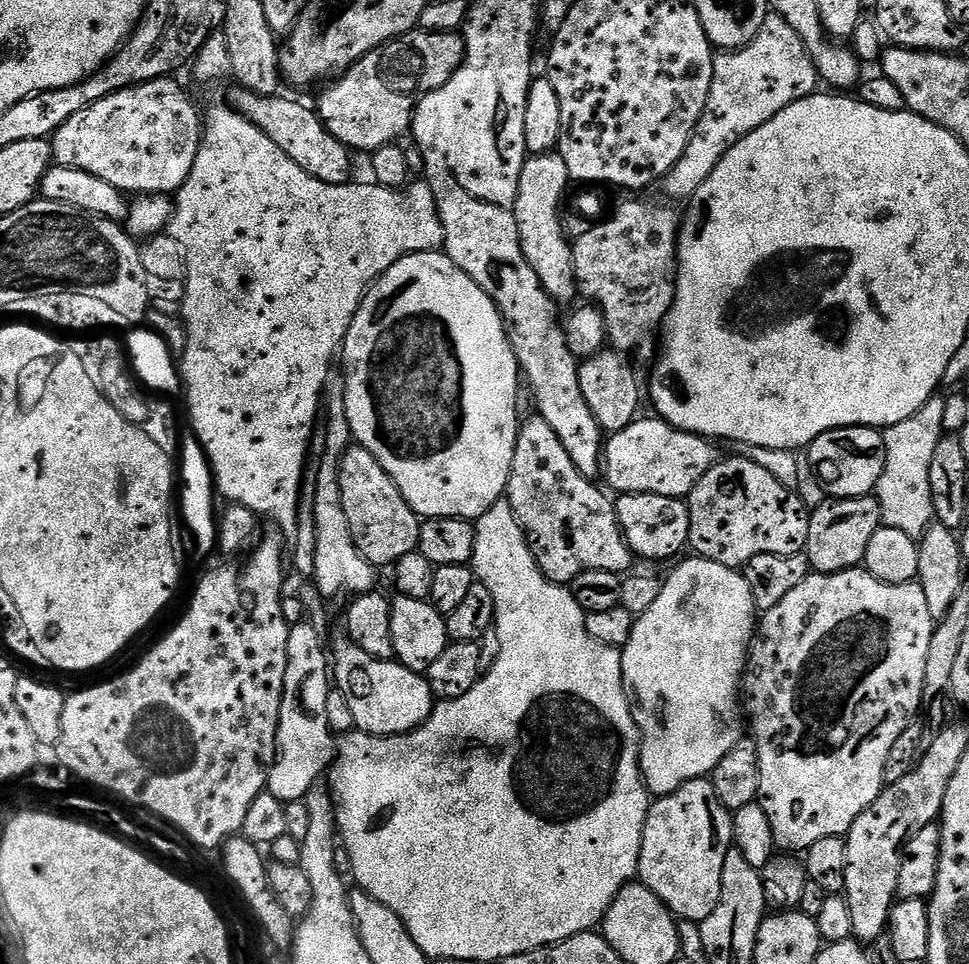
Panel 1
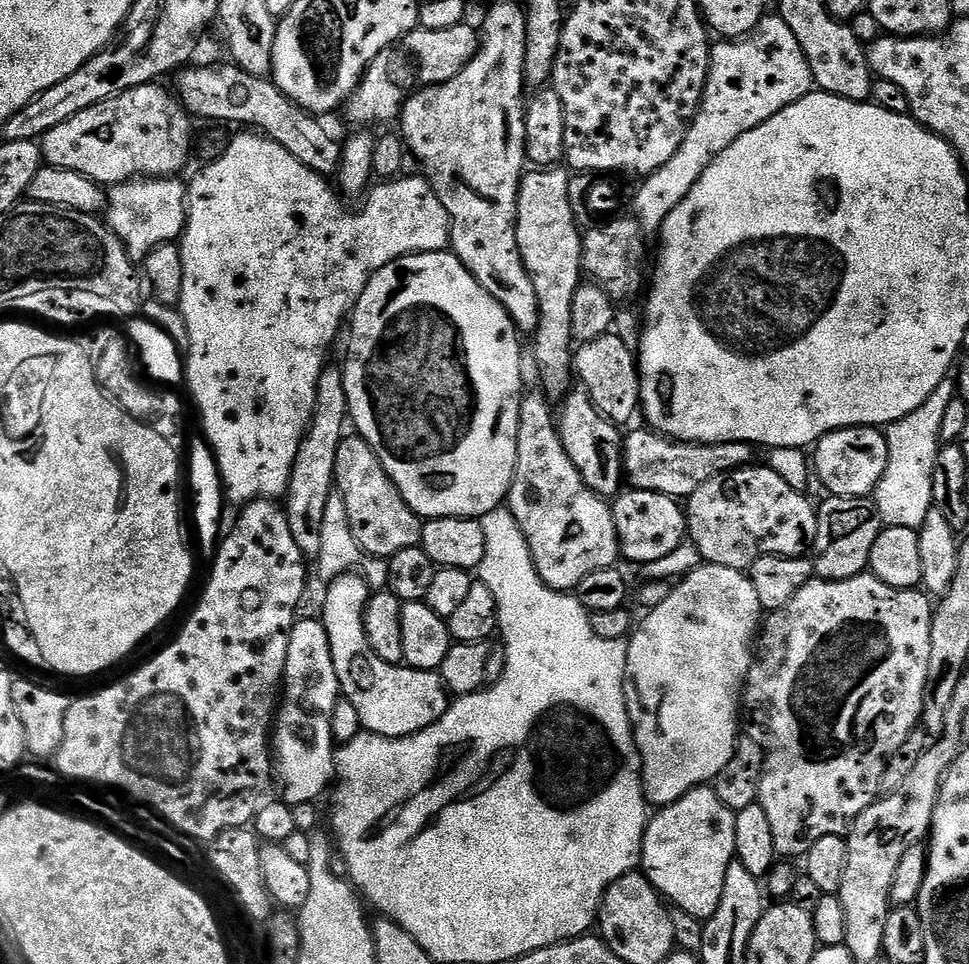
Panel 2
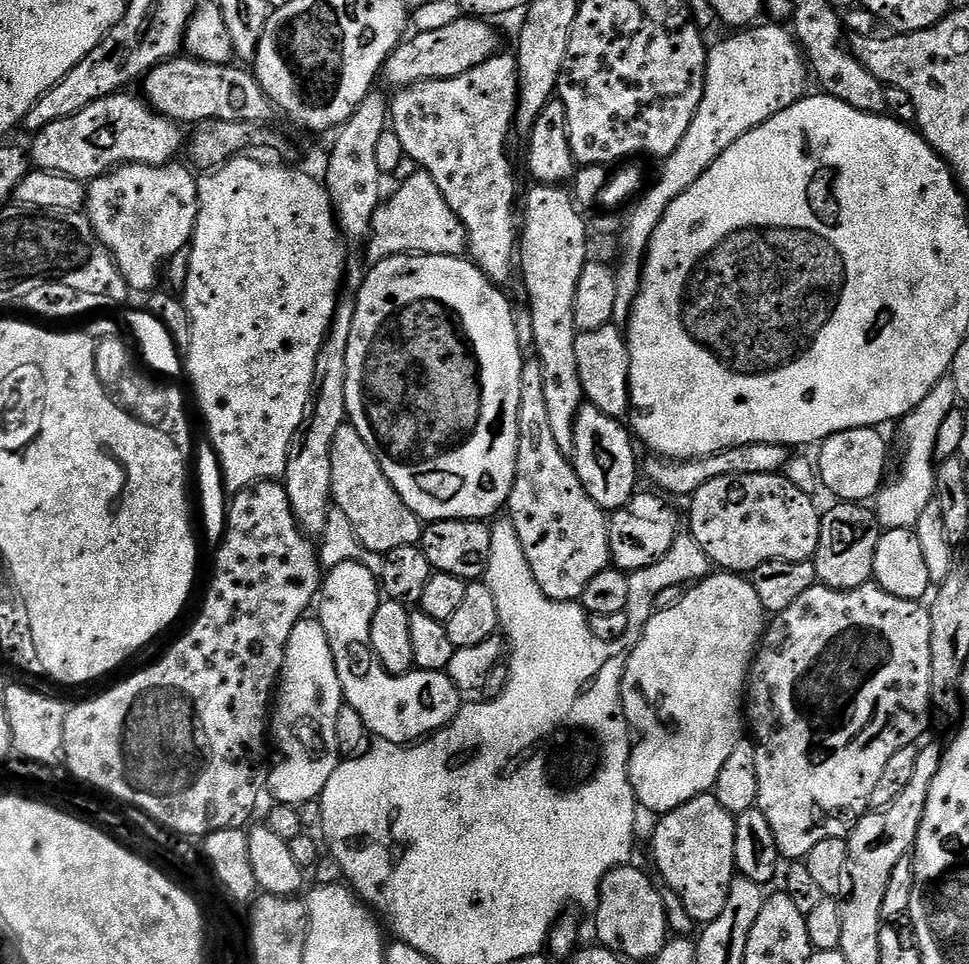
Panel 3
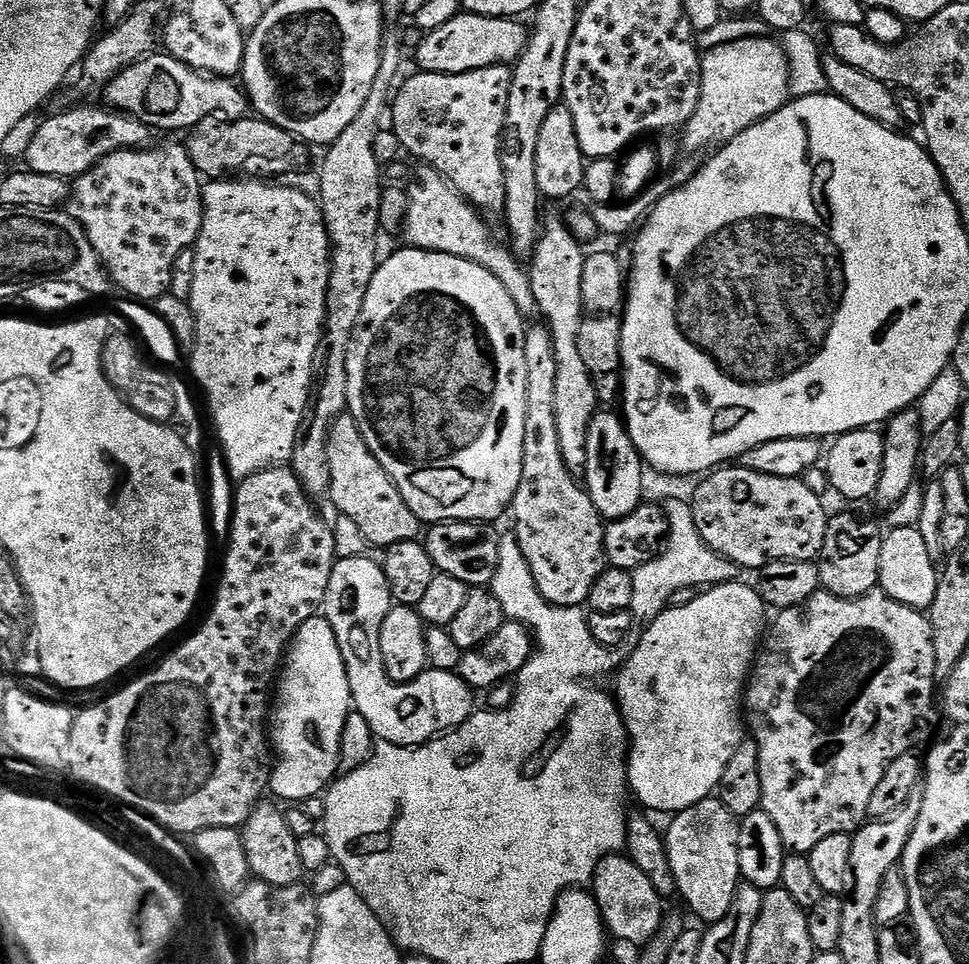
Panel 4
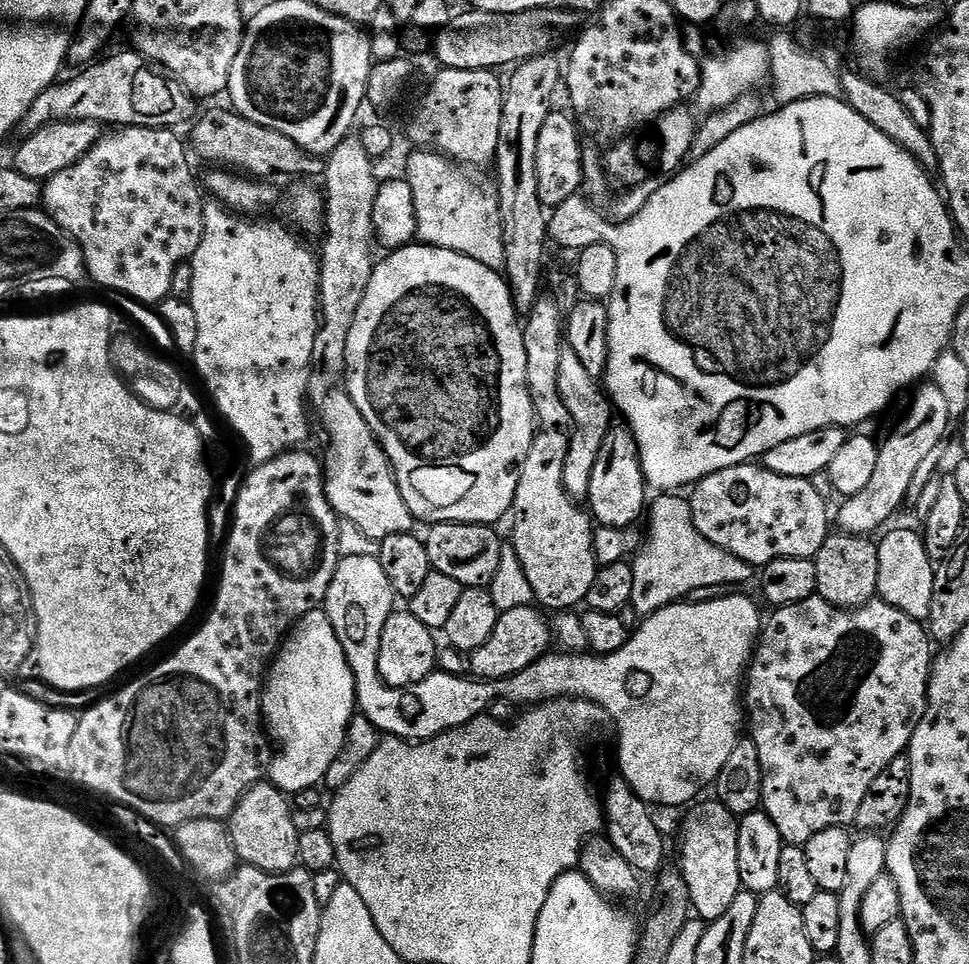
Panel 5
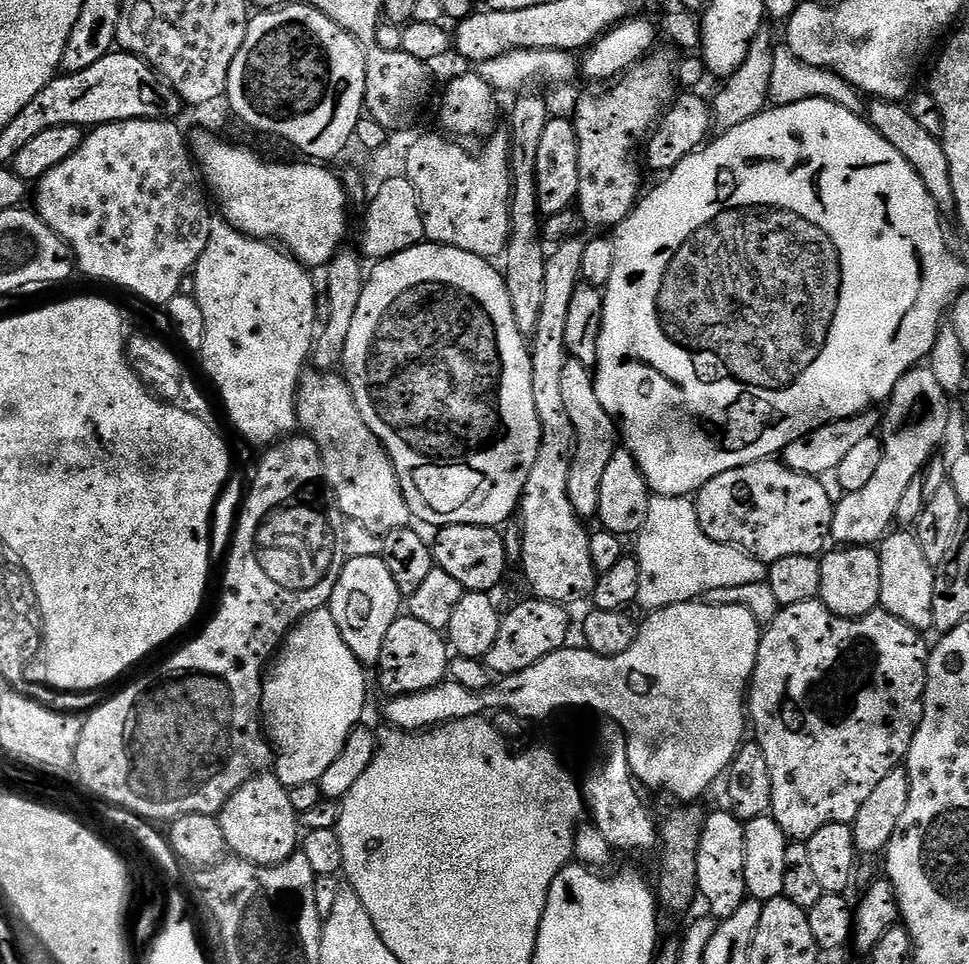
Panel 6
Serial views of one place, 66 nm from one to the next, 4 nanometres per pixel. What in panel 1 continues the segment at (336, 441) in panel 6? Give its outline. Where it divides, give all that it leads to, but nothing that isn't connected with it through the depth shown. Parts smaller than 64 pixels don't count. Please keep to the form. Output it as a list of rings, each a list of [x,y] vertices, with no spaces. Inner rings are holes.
[[[350,446],[342,454],[338,462],[338,471],[340,473],[340,489],[342,490],[342,510],[346,510],[346,522],[350,522],[350,534],[354,538],[354,546],[377,569],[387,569],[389,566],[395,566],[398,558],[406,554],[417,551],[420,546],[420,525],[421,517],[417,516],[416,511],[402,498],[398,486],[382,470],[378,458],[370,454],[370,450],[359,446]]]

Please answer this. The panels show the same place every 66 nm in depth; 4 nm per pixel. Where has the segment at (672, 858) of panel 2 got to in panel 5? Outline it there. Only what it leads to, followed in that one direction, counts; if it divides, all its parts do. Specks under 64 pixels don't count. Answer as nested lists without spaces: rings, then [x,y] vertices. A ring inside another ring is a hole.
[[[711,799],[705,804],[697,803],[687,809],[688,817],[685,818],[684,825],[680,828],[680,861],[678,861],[679,870],[686,878],[686,886],[690,886],[693,913],[705,922],[722,918],[722,914],[726,914],[726,910],[730,910],[734,898],[738,898],[738,894],[742,890],[738,870],[739,819],[733,812],[726,810],[726,806],[720,803],[719,799]]]

